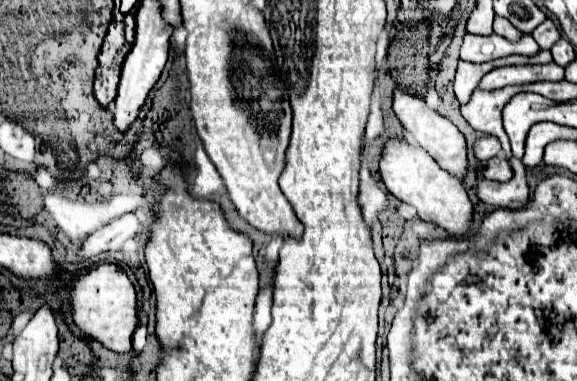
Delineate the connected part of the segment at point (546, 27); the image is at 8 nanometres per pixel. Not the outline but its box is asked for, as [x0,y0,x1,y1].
[531,19,561,49]

